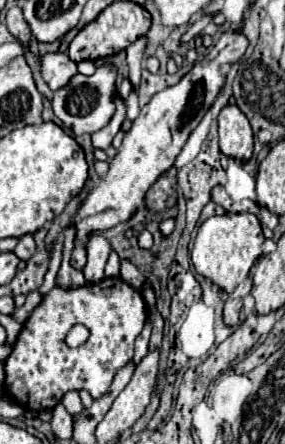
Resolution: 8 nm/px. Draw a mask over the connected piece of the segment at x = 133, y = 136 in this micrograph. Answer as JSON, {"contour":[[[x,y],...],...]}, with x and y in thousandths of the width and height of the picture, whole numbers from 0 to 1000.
{"contour":[[[789,72],[775,90],[754,99],[754,108],[684,149],[670,162],[656,162],[628,189],[579,198],[572,207],[544,212],[516,239],[495,243],[481,270],[467,275],[467,288],[439,302],[432,324],[396,360],[382,360],[382,387],[347,410],[340,423],[312,432],[312,441],[291,450],[263,486],[249,491],[249,505],[263,509],[263,554],[249,568],[249,599],[270,608],[291,608],[305,590],[305,563],[298,550],[319,532],[319,523],[361,523],[389,518],[411,505],[453,495],[488,459],[509,446],[509,432],[530,423],[530,414],[614,369],[621,347],[635,342],[642,324],[656,320],[663,302],[691,288],[705,275],[719,248],[747,234],[761,207],[775,203],[789,185],[789,144],[832,140],[867,108],[867,86],[825,72]]]}

